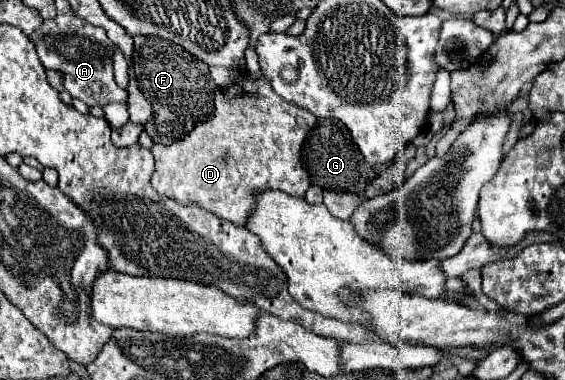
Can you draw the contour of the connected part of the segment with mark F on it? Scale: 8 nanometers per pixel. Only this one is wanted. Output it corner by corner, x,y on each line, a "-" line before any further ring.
136,35
134,65
136,65
134,71
138,89
148,99
154,111
152,123
146,125
146,133
152,137
152,141
172,145
174,141
184,139
196,127
196,123
212,115
211,108
216,87
214,79
208,73
208,65
192,57
186,49
160,37

